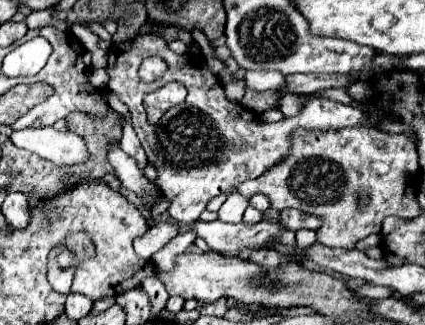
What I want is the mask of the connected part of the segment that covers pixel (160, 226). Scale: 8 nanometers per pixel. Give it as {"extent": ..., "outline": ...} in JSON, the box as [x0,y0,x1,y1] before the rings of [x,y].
{"extent":[134,222,180,258],"outline":[[[158,222],[142,238],[138,238],[138,242],[134,242],[134,250],[138,252],[140,258],[150,258],[164,244],[168,244],[178,232],[180,228],[176,228],[174,222]]]}

